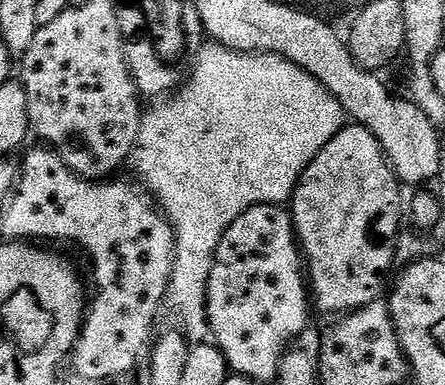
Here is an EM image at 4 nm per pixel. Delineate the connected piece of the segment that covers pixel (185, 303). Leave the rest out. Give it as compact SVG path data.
M208 43L199 50L200 66L188 77L188 82L181 84L167 99L160 99L155 102L152 110L145 112L140 119L140 130L138 131L138 143L132 152L130 163L134 165L139 182L143 188L153 196L160 211L167 217L175 231L175 259L172 260L171 277L168 280L166 295L163 301L163 308L171 311L173 321L181 332L188 338L191 344L201 344L210 335L208 327L208 313L205 310L205 293L208 286L210 267L213 266L213 257L216 254L218 243L222 235L230 227L230 224L238 219L255 205L284 205L291 202L292 192L300 182L300 177L310 167L310 163L338 135L338 131L346 124L346 114L340 107L334 95L326 91L326 87L314 75L310 75L302 67L290 63L285 57L276 53L238 53L235 49L227 49L224 45Z

